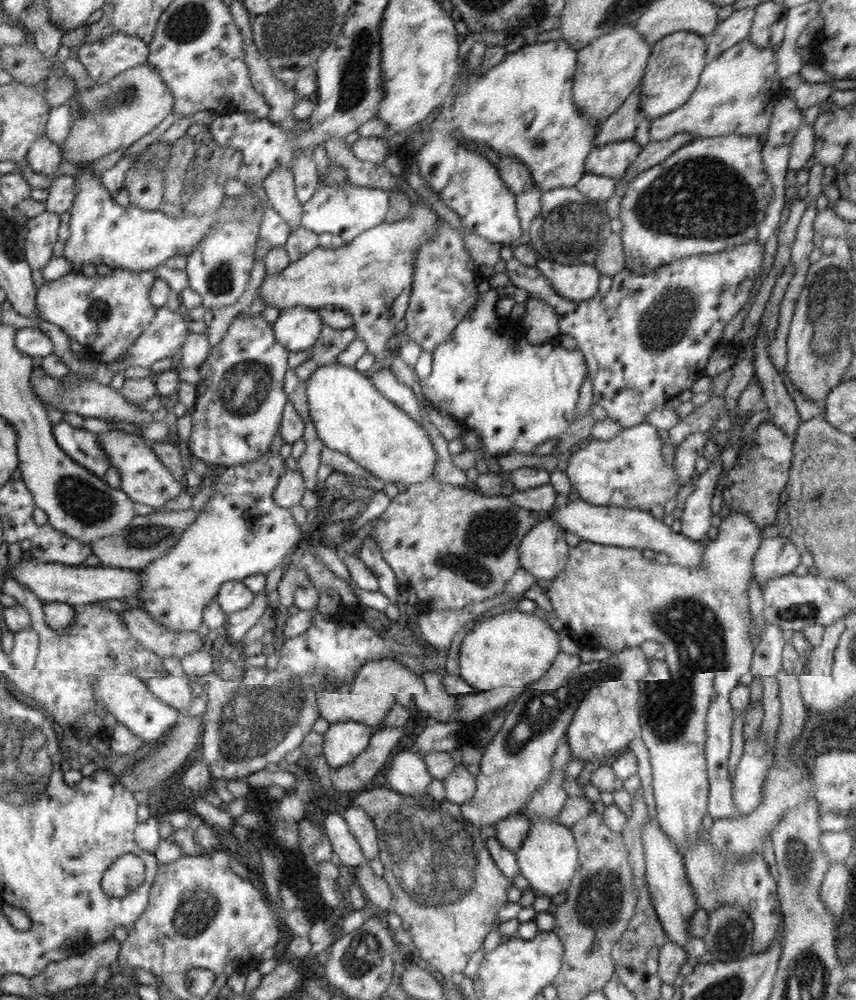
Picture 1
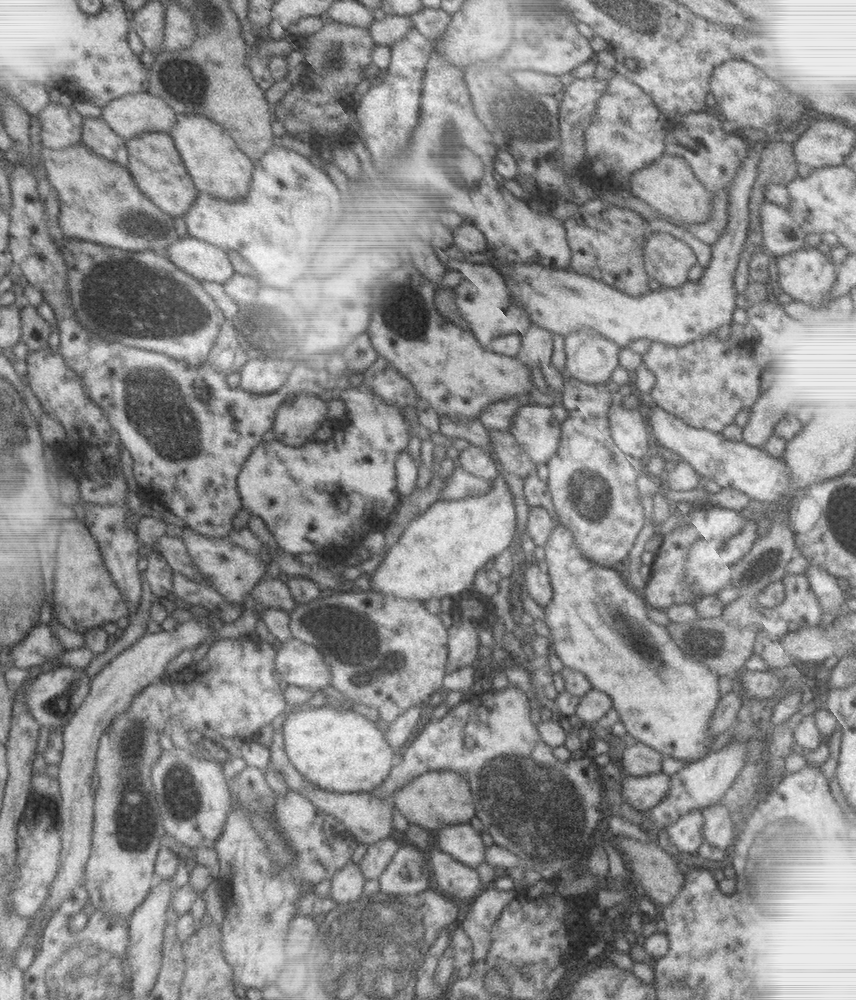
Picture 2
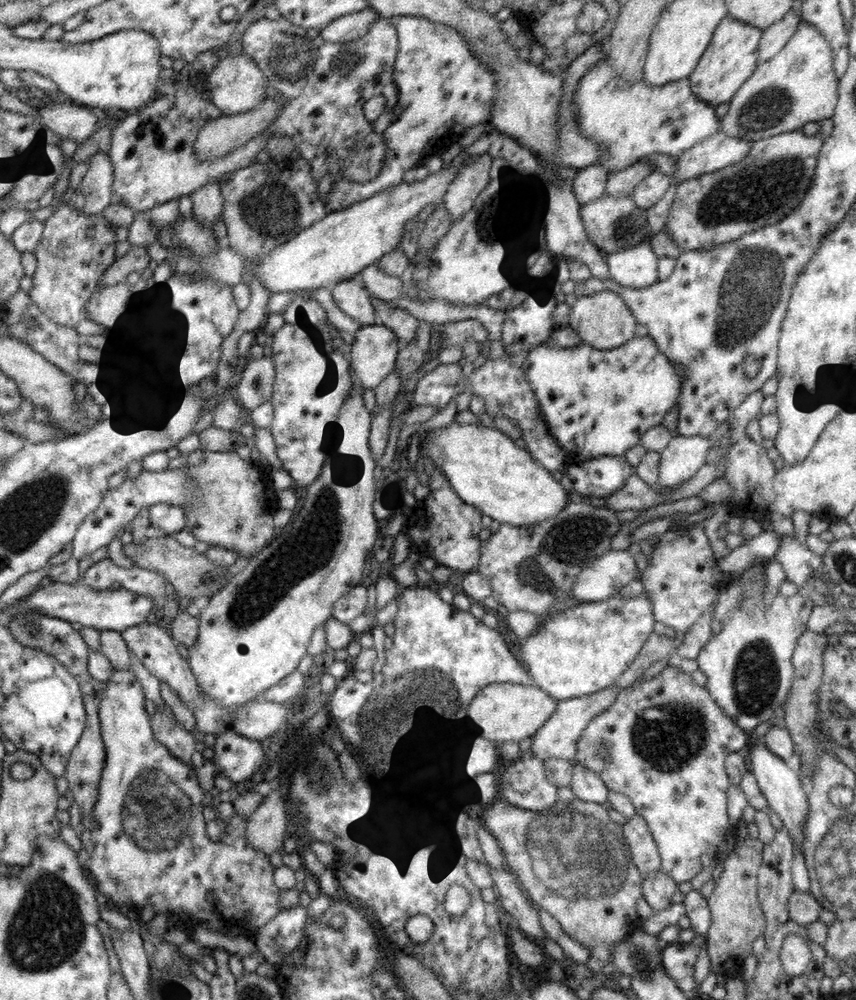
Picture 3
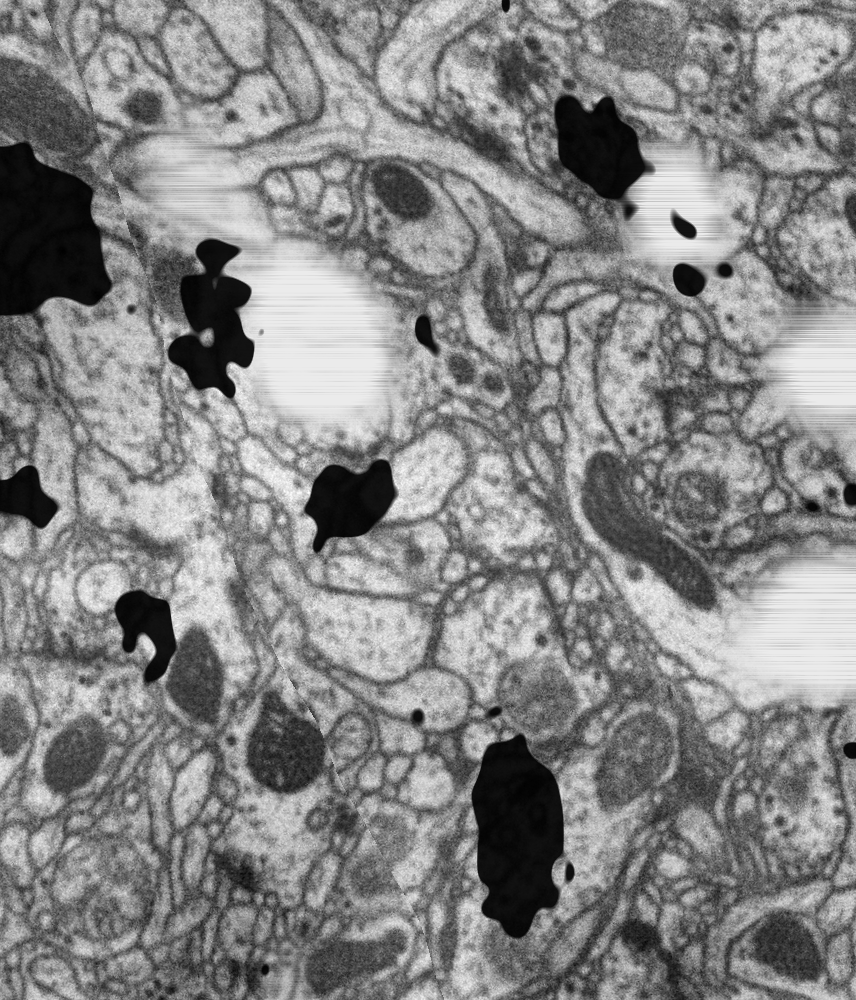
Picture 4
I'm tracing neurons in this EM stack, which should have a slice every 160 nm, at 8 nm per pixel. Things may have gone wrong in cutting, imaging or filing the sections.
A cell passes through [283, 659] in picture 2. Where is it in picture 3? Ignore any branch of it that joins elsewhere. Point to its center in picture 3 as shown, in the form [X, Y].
[601, 581]

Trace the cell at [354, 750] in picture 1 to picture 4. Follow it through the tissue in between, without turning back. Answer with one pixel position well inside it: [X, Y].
[479, 742]

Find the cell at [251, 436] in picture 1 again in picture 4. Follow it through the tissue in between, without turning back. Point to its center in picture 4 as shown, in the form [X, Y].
[631, 367]

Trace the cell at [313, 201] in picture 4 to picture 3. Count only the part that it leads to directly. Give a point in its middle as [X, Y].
[622, 183]

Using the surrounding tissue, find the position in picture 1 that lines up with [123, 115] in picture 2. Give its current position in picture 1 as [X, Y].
[711, 14]

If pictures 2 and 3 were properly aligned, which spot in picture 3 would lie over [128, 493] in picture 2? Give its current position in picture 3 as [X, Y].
[782, 380]

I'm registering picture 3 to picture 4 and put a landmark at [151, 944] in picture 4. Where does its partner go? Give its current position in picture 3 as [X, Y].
[811, 923]

